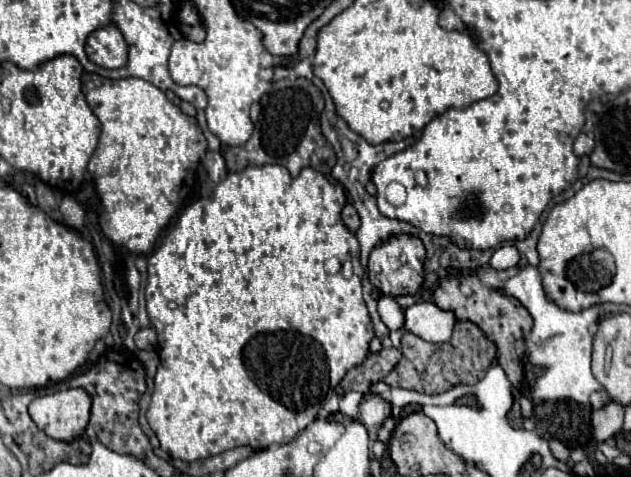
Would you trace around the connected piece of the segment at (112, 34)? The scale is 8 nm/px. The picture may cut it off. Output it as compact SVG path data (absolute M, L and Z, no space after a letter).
M109 23L101 29L95 29L85 45L87 57L107 69L123 67L128 60L128 45L117 29L117 25Z

